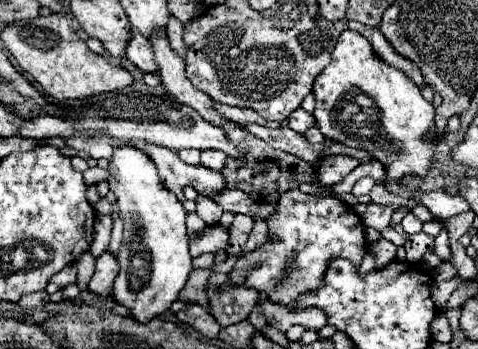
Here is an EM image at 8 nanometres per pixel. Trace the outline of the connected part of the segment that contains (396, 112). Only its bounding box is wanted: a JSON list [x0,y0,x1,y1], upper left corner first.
[313,30,441,180]

